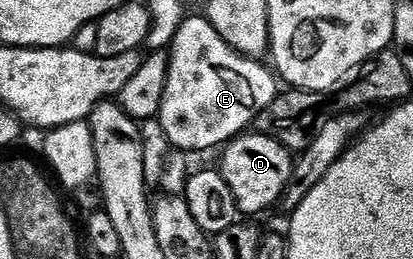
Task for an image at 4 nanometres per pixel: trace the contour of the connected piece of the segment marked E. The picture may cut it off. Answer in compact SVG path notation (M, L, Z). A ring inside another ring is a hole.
M187 17L183 19L181 26L178 27L178 31L174 34L174 42L168 52L170 57L170 70L167 73L166 92L163 95L162 107L159 109L156 118L163 125L165 142L167 144L171 143L174 147L179 147L182 151L210 151L213 147L218 146L218 148L221 148L223 145L229 143L231 139L236 139L239 135L243 134L243 132L249 128L246 126L248 126L249 123L251 126L251 124L257 120L258 115L268 110L280 94L280 83L276 78L275 72L271 70L269 66L266 68L264 65L265 62L250 59L248 56L241 55L240 52L231 49L229 45L222 42L220 33L216 33L214 26L212 26L212 24L210 24L210 22L204 17L198 17L198 19Z

